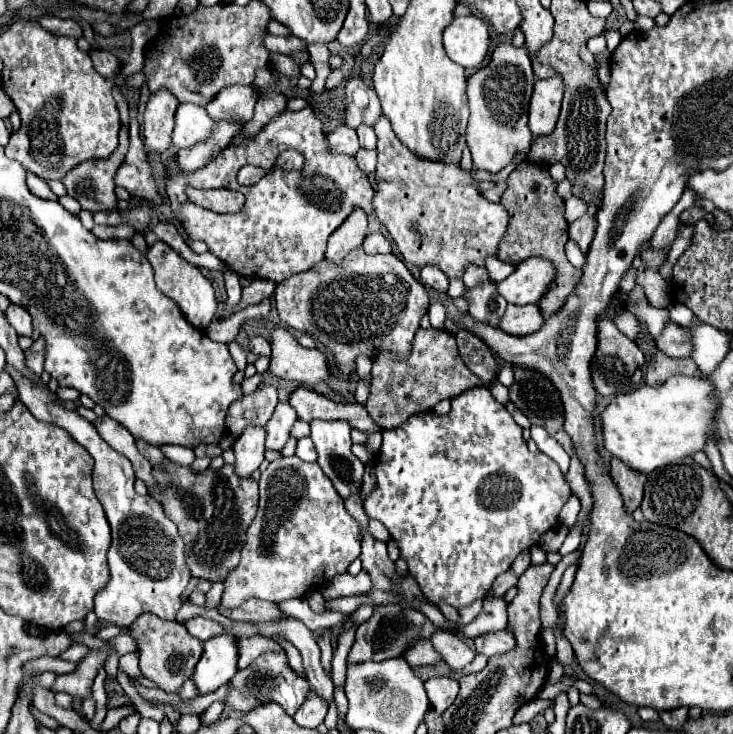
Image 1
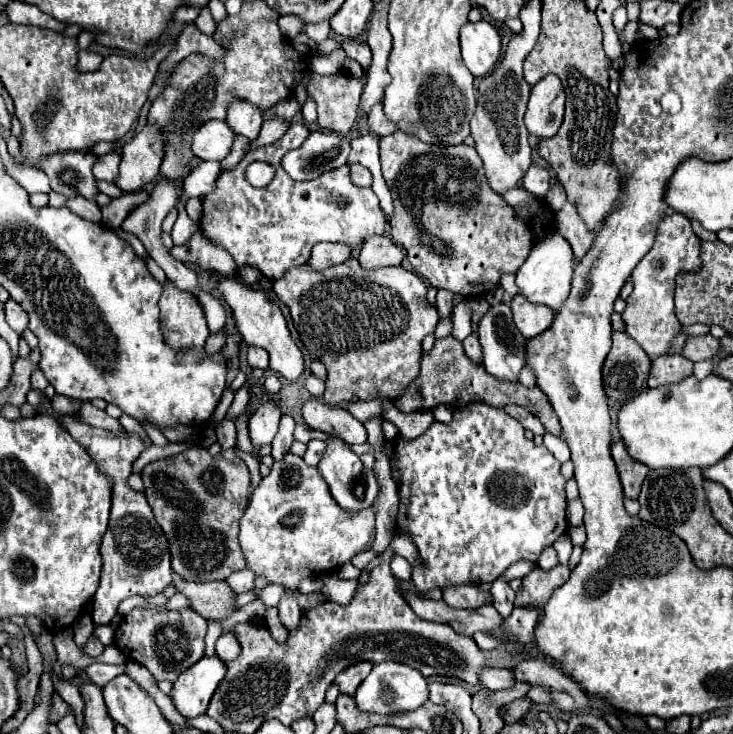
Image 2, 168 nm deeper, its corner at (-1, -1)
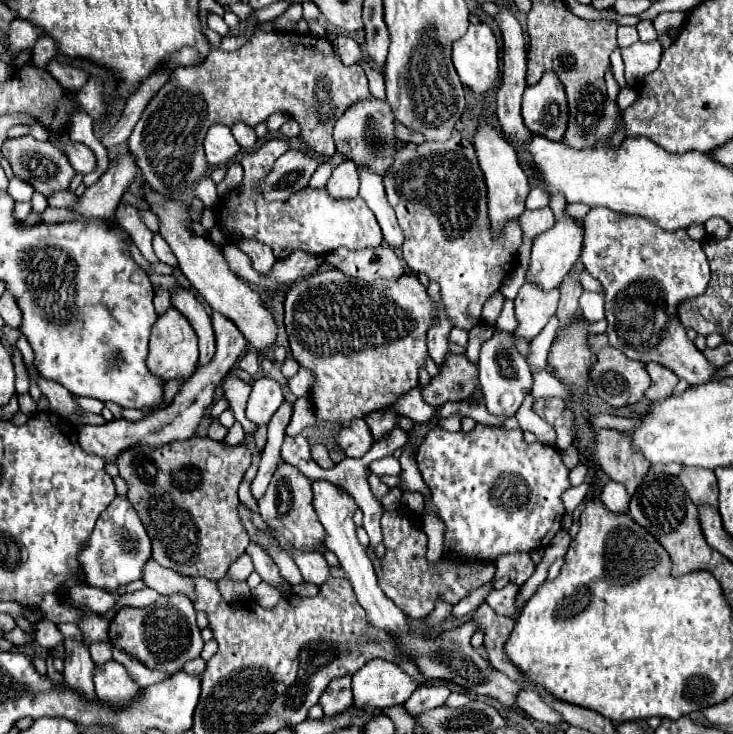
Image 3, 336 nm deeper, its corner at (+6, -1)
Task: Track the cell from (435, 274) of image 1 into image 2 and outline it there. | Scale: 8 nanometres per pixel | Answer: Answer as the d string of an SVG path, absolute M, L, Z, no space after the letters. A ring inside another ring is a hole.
M439 289L437 299L435 299L435 307L437 307L437 313L439 313L441 319L451 317L451 313L453 313L453 293L447 291L447 289Z

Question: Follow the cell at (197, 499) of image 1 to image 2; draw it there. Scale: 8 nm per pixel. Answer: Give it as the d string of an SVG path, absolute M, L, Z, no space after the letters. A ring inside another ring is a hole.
M193 447L185 451L185 459L181 453L145 465L141 477L145 483L143 495L169 541L173 571L191 581L215 581L227 579L245 567L237 535L239 519L247 509L251 475L245 461L235 455L235 449L221 451L213 457L207 449Z

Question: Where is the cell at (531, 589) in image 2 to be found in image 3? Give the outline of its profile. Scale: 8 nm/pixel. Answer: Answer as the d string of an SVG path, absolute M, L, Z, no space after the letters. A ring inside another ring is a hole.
M528 553L502 555L496 559L496 577L510 577L510 583L522 587L534 573L534 563Z

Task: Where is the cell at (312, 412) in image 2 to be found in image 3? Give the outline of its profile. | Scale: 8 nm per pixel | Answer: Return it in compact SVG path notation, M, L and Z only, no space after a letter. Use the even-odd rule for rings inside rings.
M354 419L348 427L338 427L338 431L334 431L332 435L346 457L364 457L374 443L364 419Z

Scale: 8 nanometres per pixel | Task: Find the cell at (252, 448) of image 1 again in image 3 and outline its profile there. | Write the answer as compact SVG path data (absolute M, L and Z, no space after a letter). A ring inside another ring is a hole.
M260 377L252 385L252 393L246 405L246 417L256 423L256 427L266 427L282 401L284 397L280 385L270 377Z

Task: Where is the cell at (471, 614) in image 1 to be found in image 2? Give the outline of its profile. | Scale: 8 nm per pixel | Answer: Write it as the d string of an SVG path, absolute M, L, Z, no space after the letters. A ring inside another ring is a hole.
M359 663L359 665L355 665L355 667L347 669L347 671L341 671L335 677L335 685L339 687L341 693L353 697L357 687L359 687L359 683L365 679L365 675L371 671L371 667L373 667L373 663Z

